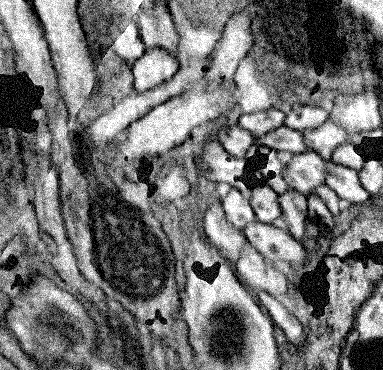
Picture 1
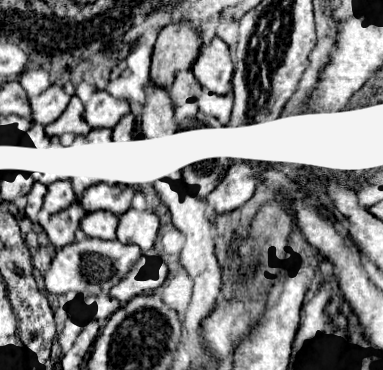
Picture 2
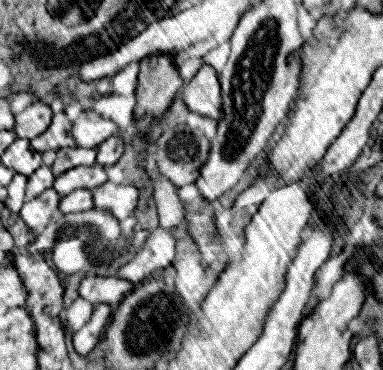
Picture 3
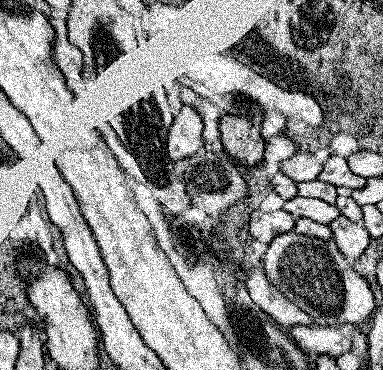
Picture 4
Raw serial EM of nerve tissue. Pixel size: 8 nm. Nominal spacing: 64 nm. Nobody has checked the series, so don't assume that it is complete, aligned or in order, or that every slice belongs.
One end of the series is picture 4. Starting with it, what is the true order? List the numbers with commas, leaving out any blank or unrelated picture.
4, 3, 2, 1

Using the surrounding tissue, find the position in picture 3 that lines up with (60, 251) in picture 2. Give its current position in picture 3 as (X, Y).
(41, 232)

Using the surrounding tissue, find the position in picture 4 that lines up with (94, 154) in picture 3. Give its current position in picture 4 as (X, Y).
(296, 186)

